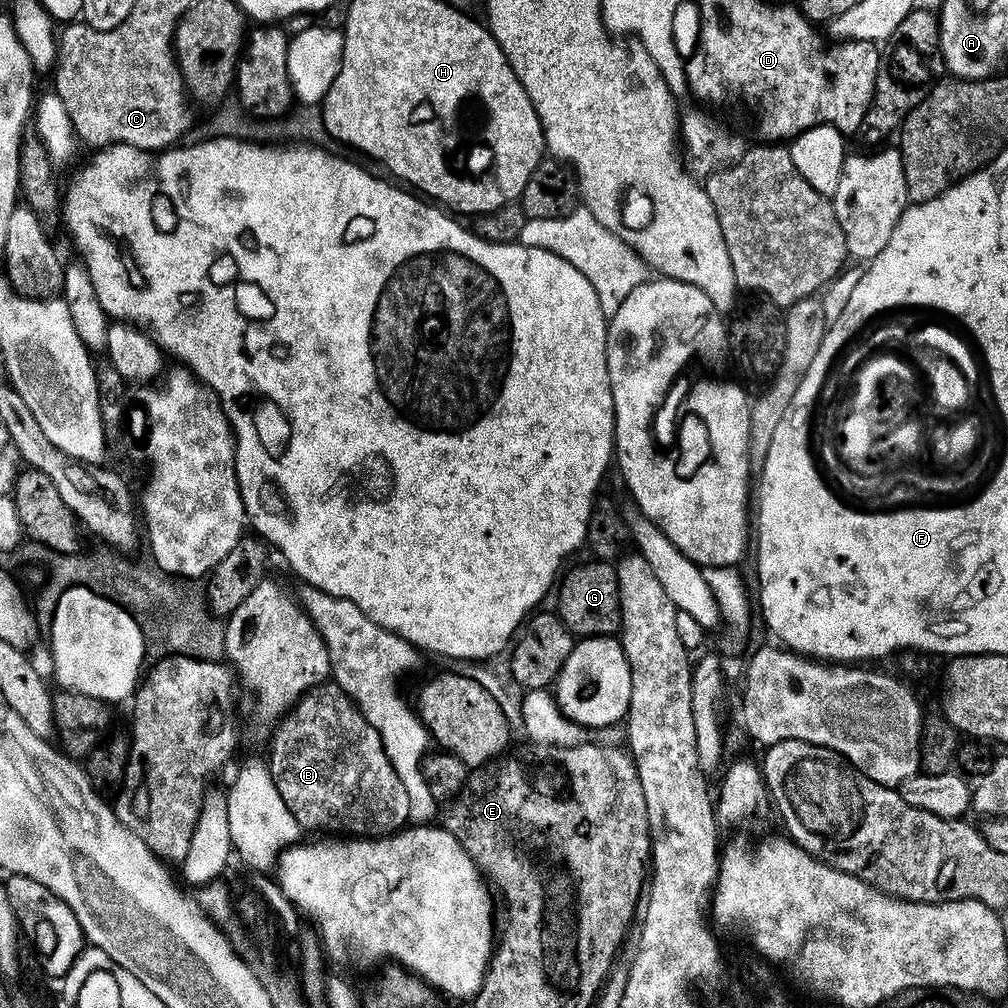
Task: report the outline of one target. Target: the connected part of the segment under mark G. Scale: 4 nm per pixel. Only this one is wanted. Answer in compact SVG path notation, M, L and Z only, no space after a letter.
M608 562L591 563L580 564L568 573L565 571L564 581L563 576L559 581L560 597L557 598L555 607L560 621L576 638L611 636L620 631L620 599L615 567Z

